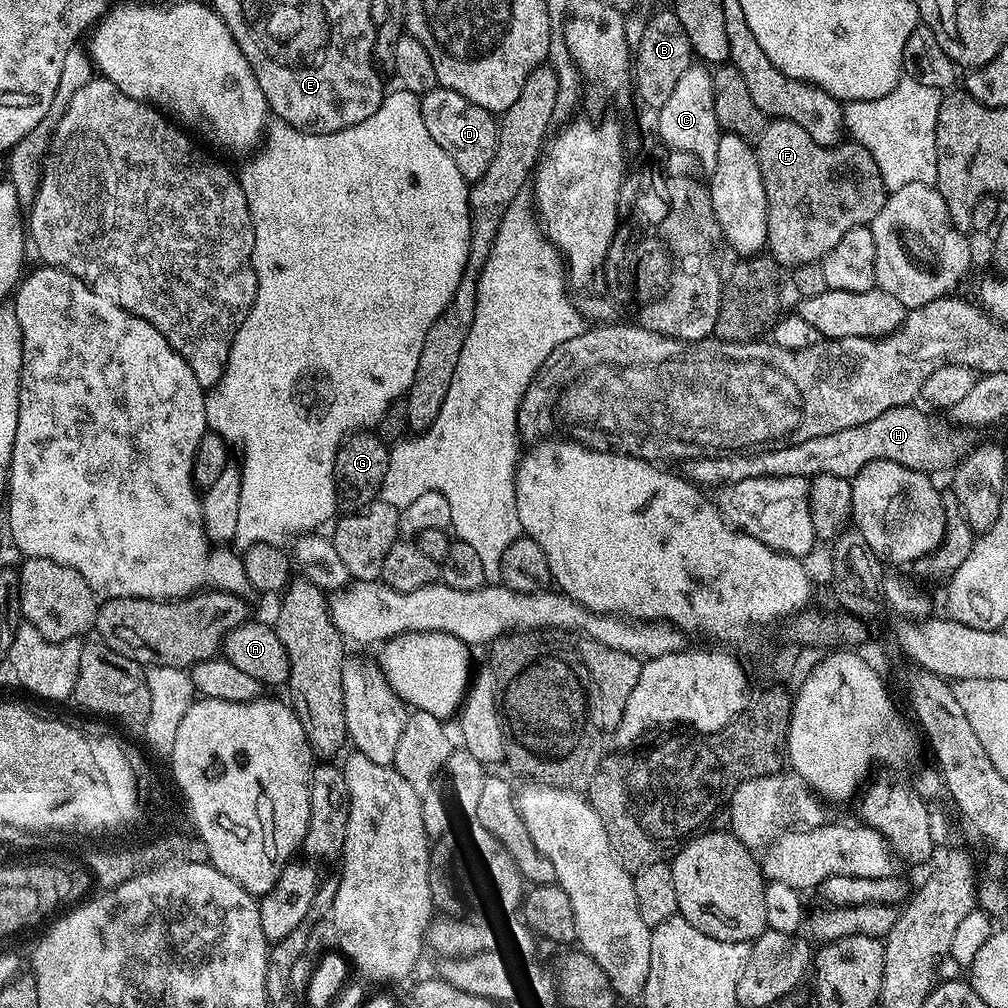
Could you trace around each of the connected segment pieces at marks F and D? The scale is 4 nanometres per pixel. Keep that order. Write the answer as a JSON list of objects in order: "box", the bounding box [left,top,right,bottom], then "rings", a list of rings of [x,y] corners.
[{"box":[755,119,889,270],"rings":[[[769,119],[766,130],[755,141],[758,170],[762,170],[762,186],[766,190],[768,207],[767,251],[777,264],[791,270],[803,264],[815,264],[823,260],[826,253],[842,242],[846,230],[871,225],[872,219],[888,201],[889,191],[884,187],[878,162],[859,142],[841,142],[832,148],[822,146],[789,120]]]},{"box":[420,87,498,182],"rings":[[[437,87],[420,97],[422,122],[426,122],[426,130],[430,130],[430,138],[454,158],[454,166],[458,166],[460,176],[469,182],[475,182],[486,174],[486,166],[490,166],[490,158],[494,158],[498,120],[493,113],[482,110],[482,106],[474,106],[462,94],[454,94],[454,90]]]}]

